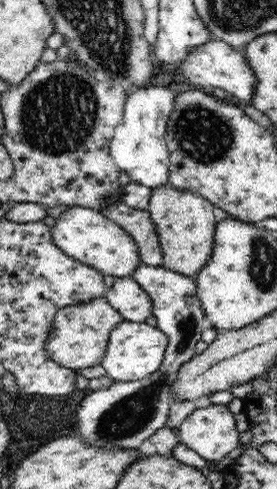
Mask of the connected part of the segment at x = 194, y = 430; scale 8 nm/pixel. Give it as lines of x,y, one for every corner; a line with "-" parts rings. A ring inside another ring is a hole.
199,403
198,409
181,424
177,435
187,448
194,450
199,456
203,456
205,460
220,461
240,444
233,412
228,405
216,403

